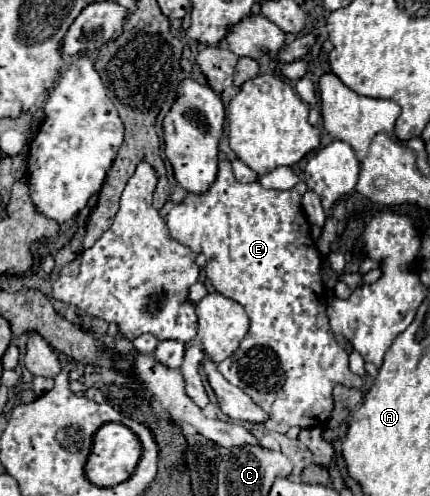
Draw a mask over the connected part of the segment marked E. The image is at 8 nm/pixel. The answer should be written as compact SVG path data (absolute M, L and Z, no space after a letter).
M220 161L218 165L218 175L216 175L216 181L214 185L202 193L202 195L192 195L188 193L184 197L184 201L180 205L176 205L168 215L166 215L166 225L168 225L168 231L170 235L190 247L190 251L194 255L204 255L208 259L206 263L206 277L212 281L212 285L216 287L216 291L236 303L240 303L248 317L250 317L250 331L248 335L242 339L240 347L228 357L224 359L220 365L218 365L218 371L226 377L226 381L230 381L232 385L240 387L246 395L252 397L252 401L262 407L266 413L268 413L268 419L262 423L262 427L270 429L270 431L276 431L276 433L286 433L290 427L316 427L316 425L324 425L332 413L332 407L334 407L334 401L332 401L332 389L334 385L346 385L346 387L354 387L354 389L360 389L362 387L362 379L358 375L354 375L350 369L348 369L348 353L336 343L334 339L334 333L330 331L330 323L328 323L328 315L326 315L326 299L324 299L324 287L322 287L322 277L320 277L320 253L318 253L318 247L314 243L314 239L310 237L310 223L306 219L306 213L302 211L302 205L300 205L300 197L302 193L308 191L306 183L304 181L298 181L292 189L288 191L278 191L278 189L264 189L260 183L238 183L232 175L232 165L230 161Z

